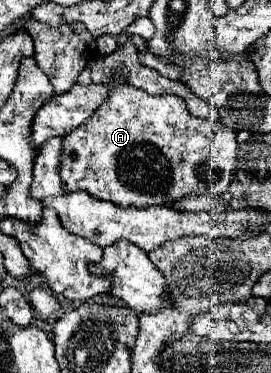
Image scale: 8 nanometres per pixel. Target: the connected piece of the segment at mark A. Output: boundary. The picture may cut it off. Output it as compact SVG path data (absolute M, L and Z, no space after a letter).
M114 85L108 99L92 113L92 117L76 127L62 141L60 179L64 191L86 191L94 199L116 203L118 207L146 209L180 201L186 195L222 195L238 171L236 165L236 131L214 119L198 119L186 111L184 99L178 95L148 95L130 85Z

